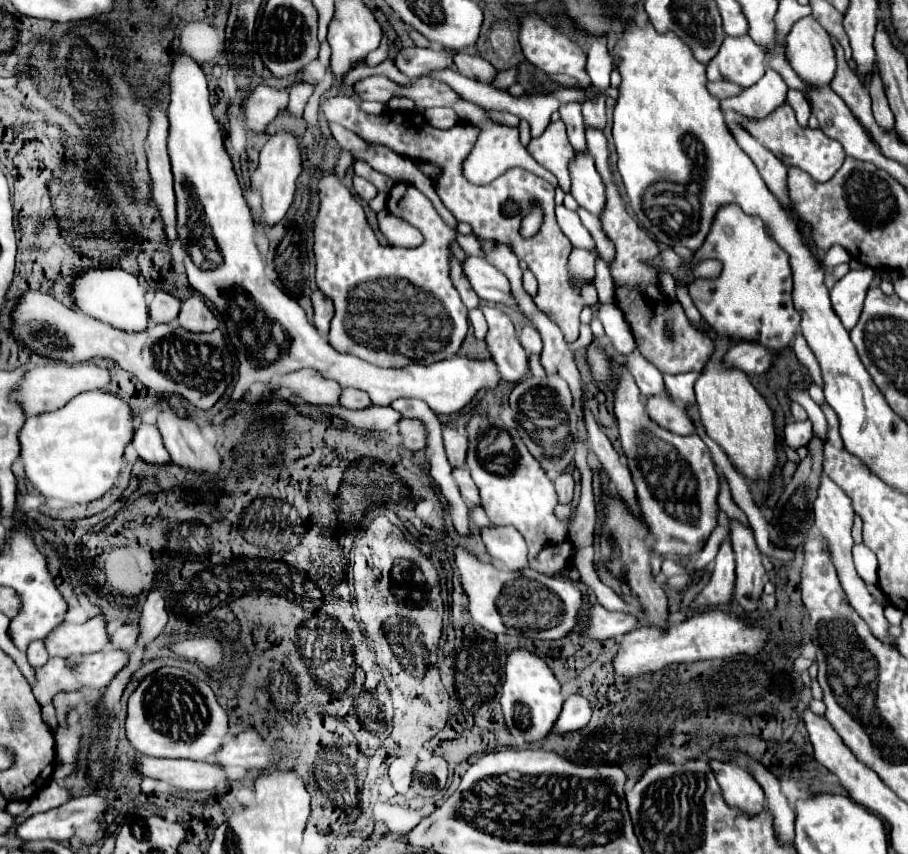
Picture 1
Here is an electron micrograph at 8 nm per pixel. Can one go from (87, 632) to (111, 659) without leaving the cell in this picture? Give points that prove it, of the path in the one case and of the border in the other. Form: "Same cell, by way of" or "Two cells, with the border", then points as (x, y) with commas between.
Two cells, with the border (77, 658), (81, 657), (82, 655), (100, 652), (101, 650), (104, 650), (106, 647), (108, 647)

